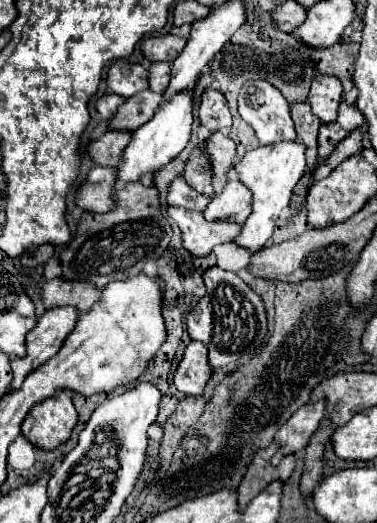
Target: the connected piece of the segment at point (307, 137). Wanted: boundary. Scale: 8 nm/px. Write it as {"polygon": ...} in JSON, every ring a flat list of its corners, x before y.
{"polygon":[[294,103,292,105,292,119,296,125,296,133,298,139,306,145,306,147,316,147,316,137,318,137,318,129,320,129,320,119,314,117,314,113,310,111,308,103]]}

